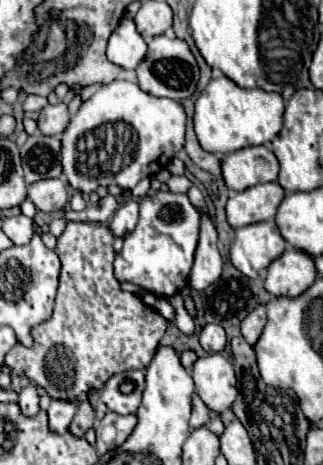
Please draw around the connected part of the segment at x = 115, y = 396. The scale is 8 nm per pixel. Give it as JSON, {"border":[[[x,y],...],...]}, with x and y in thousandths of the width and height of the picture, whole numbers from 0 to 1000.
{"border":[[[381,798],[381,802],[350,806],[319,828],[313,862],[368,892],[424,888],[443,837],[449,837],[449,802],[443,798]]]}

